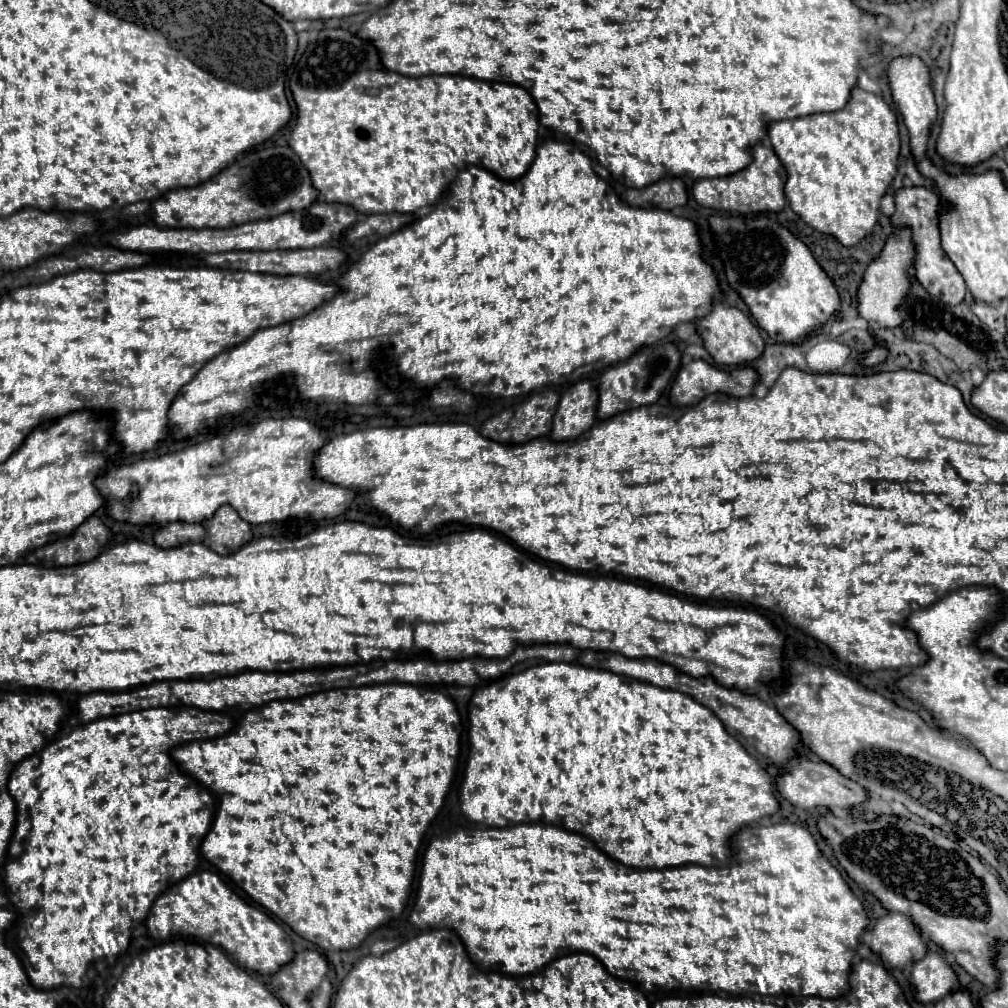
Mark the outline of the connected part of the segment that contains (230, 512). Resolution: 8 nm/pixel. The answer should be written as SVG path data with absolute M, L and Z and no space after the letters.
M222 505L206 523L204 545L208 545L212 551L220 555L236 553L250 539L252 539L250 523L240 519L240 515L230 505Z

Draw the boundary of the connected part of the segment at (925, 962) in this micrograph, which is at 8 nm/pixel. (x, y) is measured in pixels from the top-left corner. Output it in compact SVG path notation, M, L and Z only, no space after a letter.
M928 953L924 959L912 965L908 983L914 987L916 1001L934 1003L954 991L956 975L938 953Z

